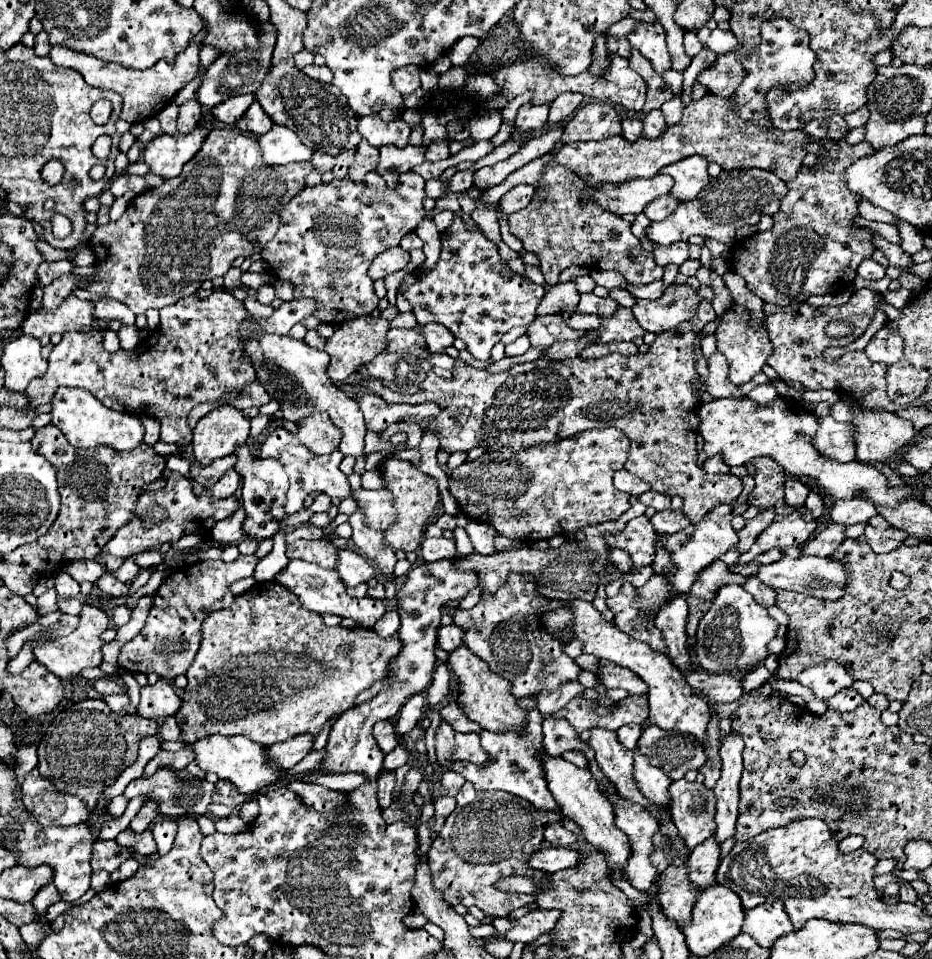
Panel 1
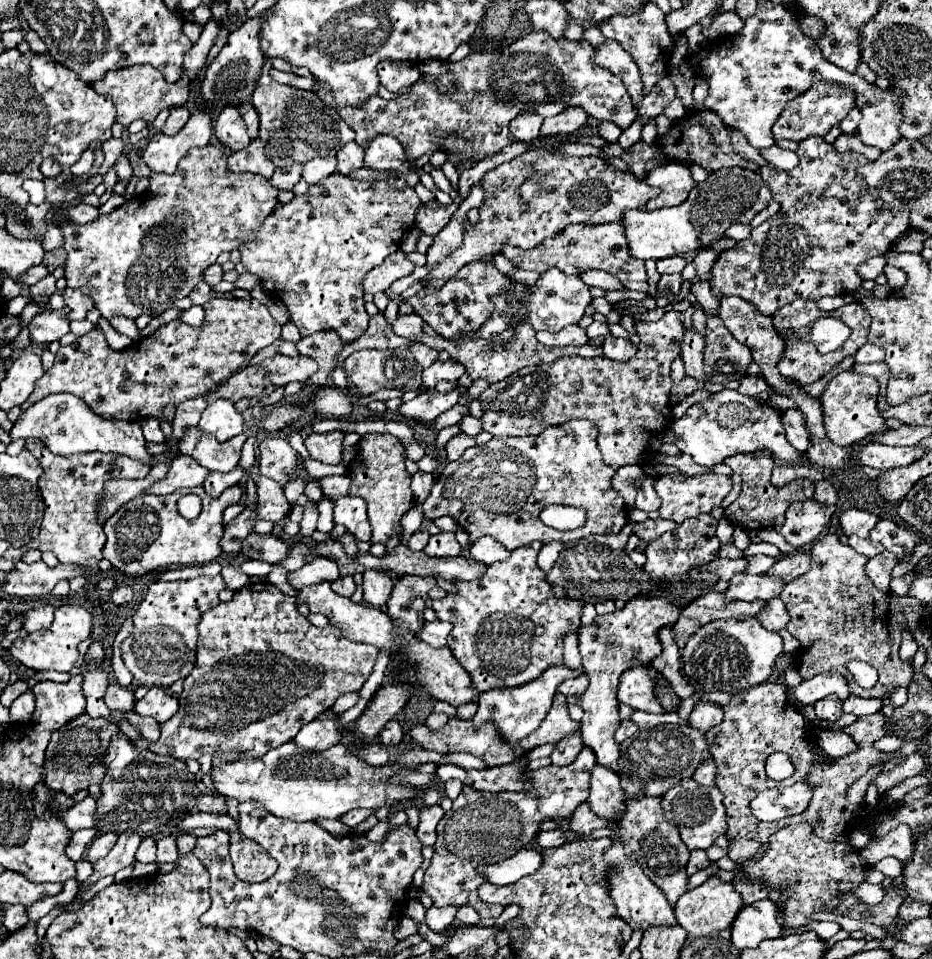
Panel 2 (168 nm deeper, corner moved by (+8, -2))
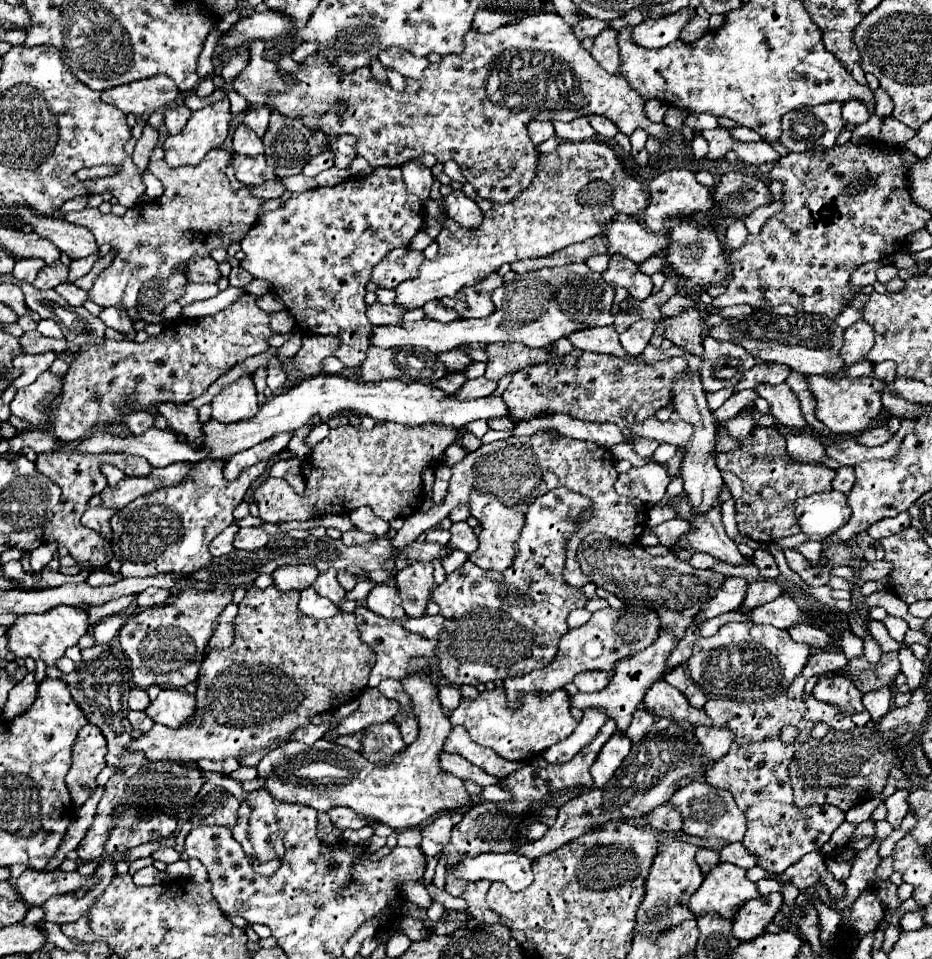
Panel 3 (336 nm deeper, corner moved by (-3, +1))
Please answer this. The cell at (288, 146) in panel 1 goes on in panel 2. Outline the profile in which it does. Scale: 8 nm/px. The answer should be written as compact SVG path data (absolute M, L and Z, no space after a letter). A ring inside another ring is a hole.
M254 139L244 151L238 151L238 153L232 153L228 157L228 169L232 169L234 173L256 173L256 175L262 175L266 179L272 177L274 173L274 165L272 161L264 155L264 145L262 141Z

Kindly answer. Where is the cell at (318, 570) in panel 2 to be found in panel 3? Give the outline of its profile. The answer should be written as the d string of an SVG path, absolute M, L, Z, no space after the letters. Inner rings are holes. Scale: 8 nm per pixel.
M297 564L297 566L281 566L273 572L275 578L275 586L279 590L305 590L309 586L313 586L313 582L317 580L319 570L311 568L311 564Z

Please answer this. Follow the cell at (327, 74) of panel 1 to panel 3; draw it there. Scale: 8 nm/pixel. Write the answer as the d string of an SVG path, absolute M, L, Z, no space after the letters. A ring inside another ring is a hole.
M255 40L249 44L250 60L247 68L233 80L235 92L247 98L251 104L267 104L271 100L271 92L285 92L287 80L281 74L277 62L265 60L262 53L265 42Z

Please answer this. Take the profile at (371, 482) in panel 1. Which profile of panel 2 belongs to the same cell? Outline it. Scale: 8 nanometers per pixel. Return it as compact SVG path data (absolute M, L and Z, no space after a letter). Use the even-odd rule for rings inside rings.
M348 475L324 477L324 479L320 479L320 485L322 485L322 491L328 499L338 499L338 497L344 497L348 493L350 477Z

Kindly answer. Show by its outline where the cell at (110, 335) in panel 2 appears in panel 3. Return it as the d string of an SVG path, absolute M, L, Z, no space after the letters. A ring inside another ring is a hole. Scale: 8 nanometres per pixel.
M105 308L99 318L105 322L105 326L121 332L125 336L125 340L135 340L135 328L131 318L127 316L127 312L119 312L119 308Z

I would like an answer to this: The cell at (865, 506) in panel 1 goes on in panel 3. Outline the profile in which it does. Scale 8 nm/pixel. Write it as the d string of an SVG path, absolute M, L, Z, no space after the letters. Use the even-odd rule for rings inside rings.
M901 512L901 514L899 514L899 516L895 516L895 518L883 518L883 520L875 522L873 526L869 526L869 528L867 528L867 534L869 534L871 538L879 540L879 538L891 536L891 534L895 534L895 532L899 532L899 530L907 528L907 526L909 526L909 522L911 522L909 512Z

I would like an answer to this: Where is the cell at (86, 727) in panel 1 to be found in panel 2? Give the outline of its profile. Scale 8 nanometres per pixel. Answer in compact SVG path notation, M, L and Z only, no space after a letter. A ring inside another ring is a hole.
M86 713L72 719L66 727L56 731L46 749L46 785L54 791L64 791L64 795L76 795L78 791L88 789L90 785L100 785L106 767L96 755L100 749L108 749L114 733L116 727L112 723L108 723L106 719L92 719Z

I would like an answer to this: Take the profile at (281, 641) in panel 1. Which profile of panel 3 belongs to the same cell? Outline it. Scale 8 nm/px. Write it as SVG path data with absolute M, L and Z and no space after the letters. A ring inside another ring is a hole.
M249 586L247 588L247 594L243 598L243 602L239 604L239 614L235 616L233 620L233 630L235 630L235 640L229 648L211 648L201 664L201 674L199 674L199 684L197 684L197 704L195 704L195 714L191 716L191 720L187 720L185 724L181 724L179 728L167 728L163 724L155 724L151 728L151 732L145 732L141 734L139 738L133 740L131 744L131 750L141 750L145 752L145 756L153 762L157 760L183 760L183 762L197 762L201 758L209 758L209 760L225 760L225 758L239 758L239 756L249 756L253 752L261 752L267 748L267 744L271 740L279 740L279 742L285 742L299 726L305 726L309 724L309 720L317 714L323 714L323 712L329 712L329 710L335 710L339 708L343 702L347 700L353 700L359 696L359 692L363 692L367 688L367 680L369 680L369 672L371 668L375 666L375 652L363 644L359 640L359 632L357 632L357 624L355 624L355 614L349 614L349 612L339 612L337 616L333 618L327 618L327 620L317 620L317 618L311 618L311 616L305 616L303 612L299 612L297 608L299 604L299 592L291 590L291 592L283 592L279 588L257 588L257 586Z

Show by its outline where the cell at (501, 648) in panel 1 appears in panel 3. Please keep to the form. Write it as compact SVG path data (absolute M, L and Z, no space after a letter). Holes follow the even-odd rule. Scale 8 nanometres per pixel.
M557 488L539 496L525 514L525 526L517 540L517 556L511 568L503 572L491 572L465 562L455 572L447 574L447 580L435 586L431 600L439 604L441 616L445 616L445 630L439 634L439 670L455 686L463 684L487 684L513 676L529 674L537 668L547 668L559 650L559 640L567 634L567 616L575 608L585 608L587 598L579 588L569 586L563 580L565 564L565 538L575 530L577 518L589 508L589 500L567 490Z

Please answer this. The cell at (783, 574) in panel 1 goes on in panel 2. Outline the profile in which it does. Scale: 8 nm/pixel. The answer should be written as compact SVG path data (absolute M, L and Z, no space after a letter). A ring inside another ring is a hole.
M738 573L730 579L726 589L726 599L730 601L756 601L756 599L774 599L782 593L782 581L768 575L746 575Z

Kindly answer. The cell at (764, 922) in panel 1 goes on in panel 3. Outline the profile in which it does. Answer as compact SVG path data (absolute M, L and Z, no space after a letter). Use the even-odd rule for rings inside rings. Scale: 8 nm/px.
M781 894L761 896L757 900L749 900L747 904L743 904L743 908L739 908L733 920L735 938L741 942L747 942L765 934L765 928L777 916L777 912L781 910L781 904L783 904Z

